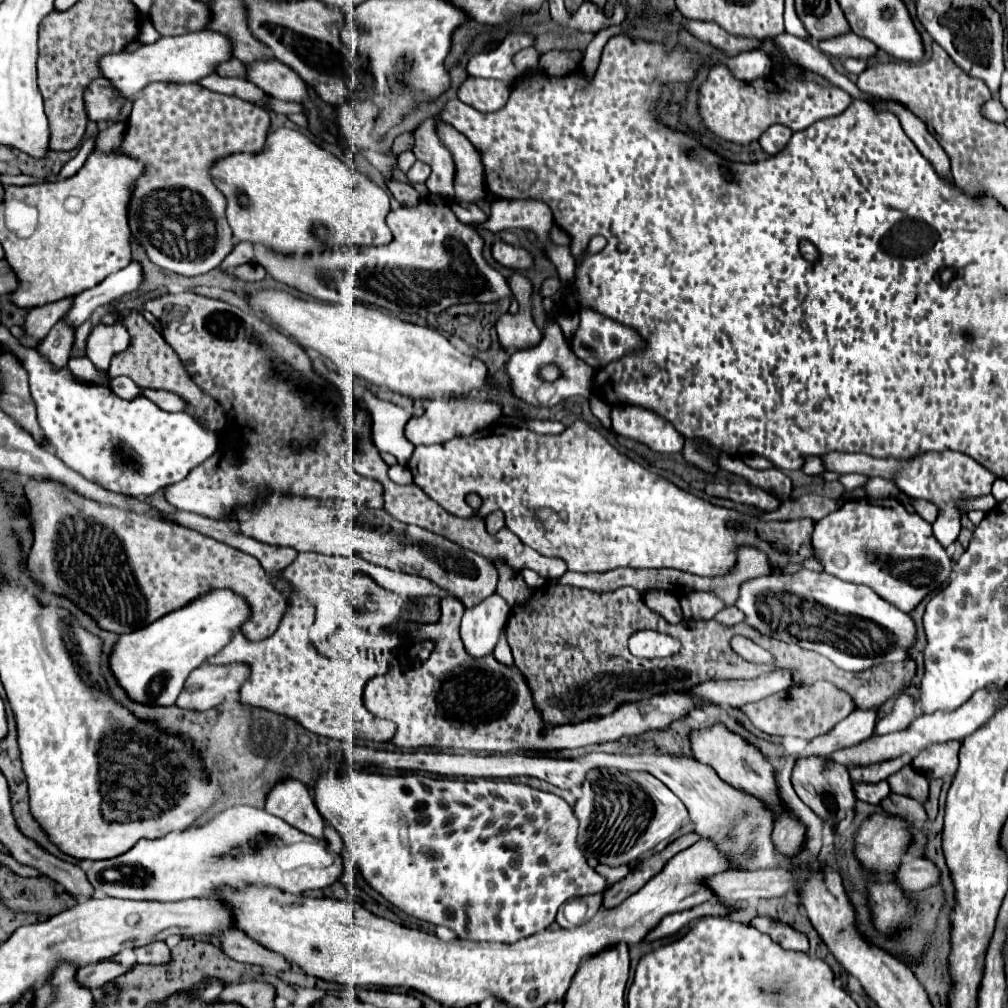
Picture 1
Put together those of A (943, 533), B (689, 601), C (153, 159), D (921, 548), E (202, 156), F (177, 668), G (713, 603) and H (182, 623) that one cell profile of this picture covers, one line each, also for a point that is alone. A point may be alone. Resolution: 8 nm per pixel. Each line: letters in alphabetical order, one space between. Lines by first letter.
A
B G
C E
D
F H

